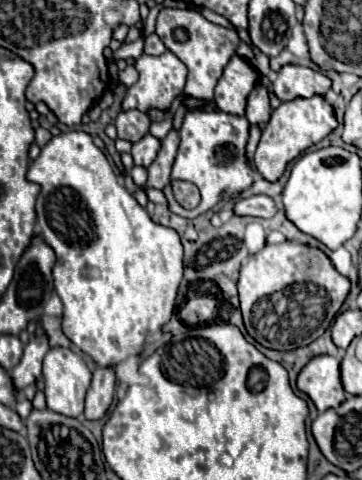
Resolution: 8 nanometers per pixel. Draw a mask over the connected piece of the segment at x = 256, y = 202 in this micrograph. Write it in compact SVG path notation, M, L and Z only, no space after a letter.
M252 195L248 199L240 199L234 207L236 215L254 215L254 217L274 217L278 211L276 201L268 195Z

